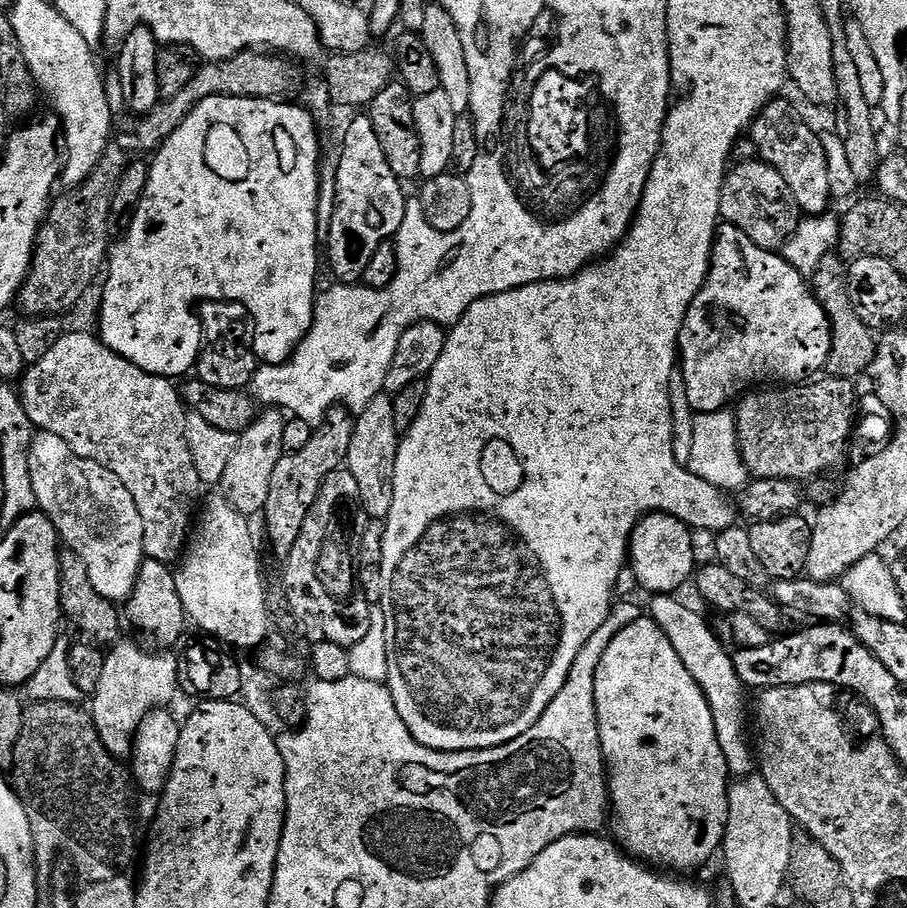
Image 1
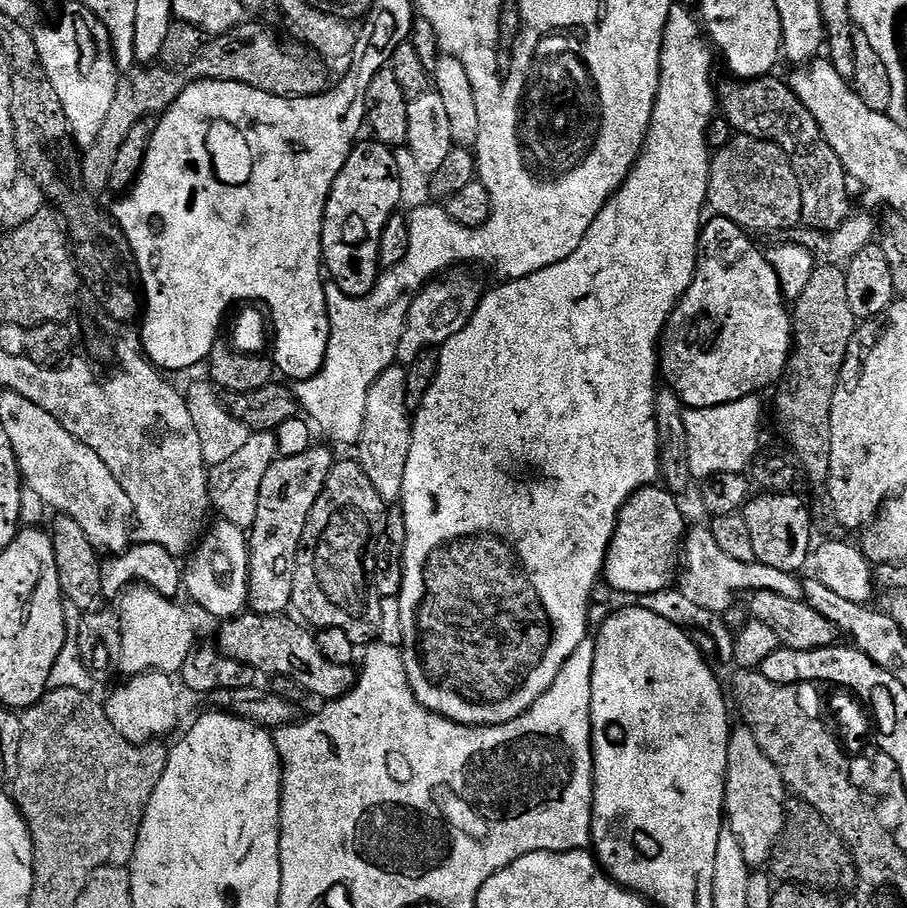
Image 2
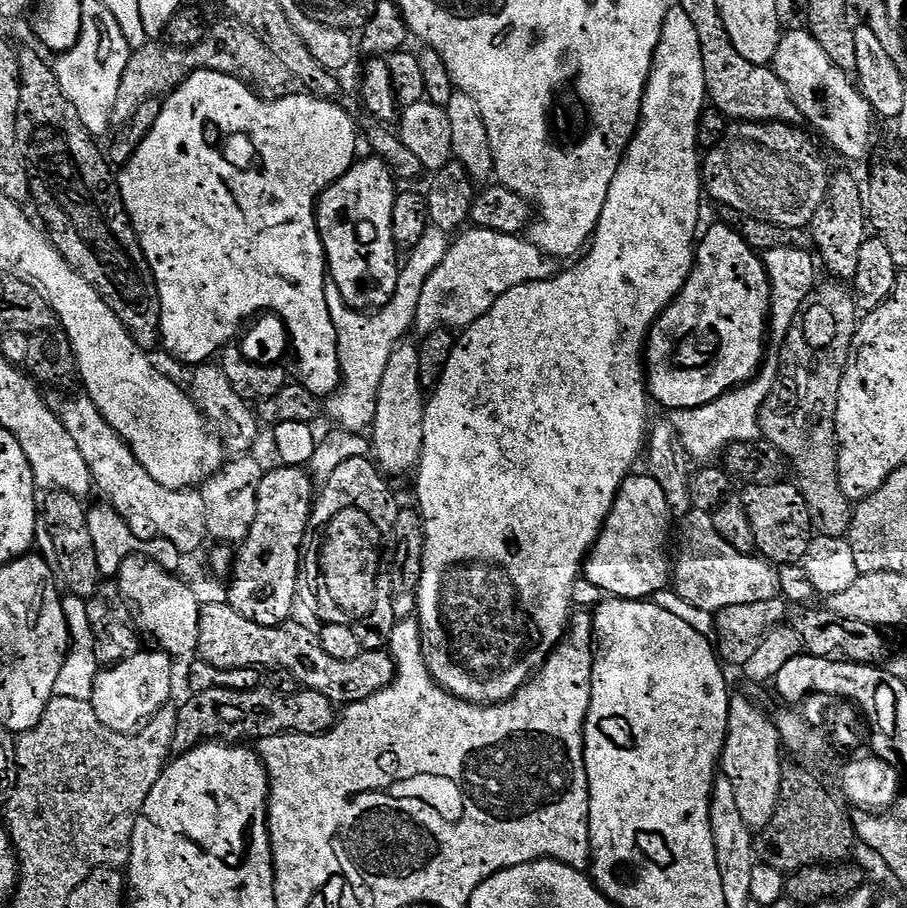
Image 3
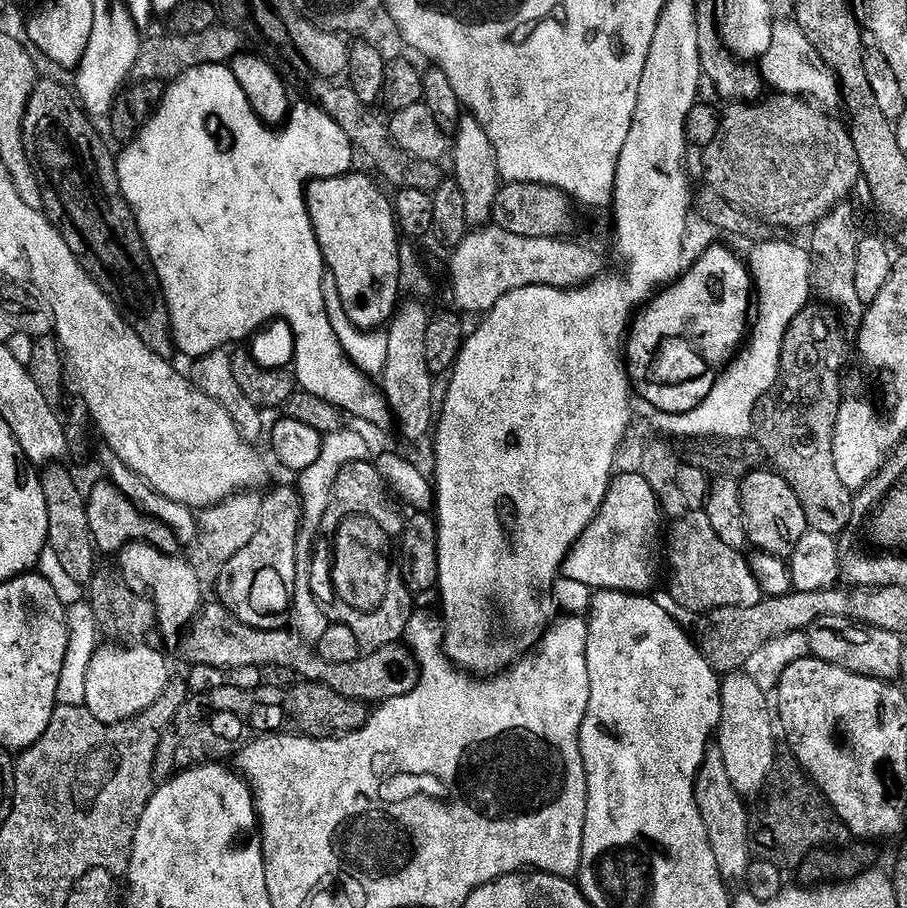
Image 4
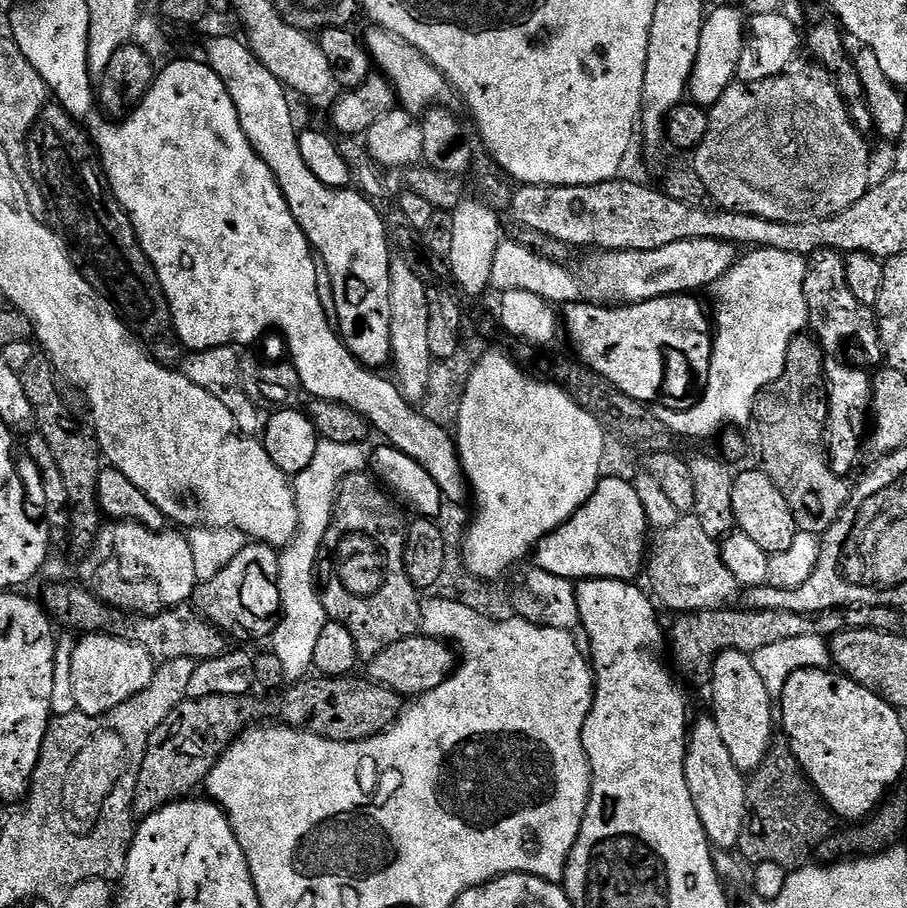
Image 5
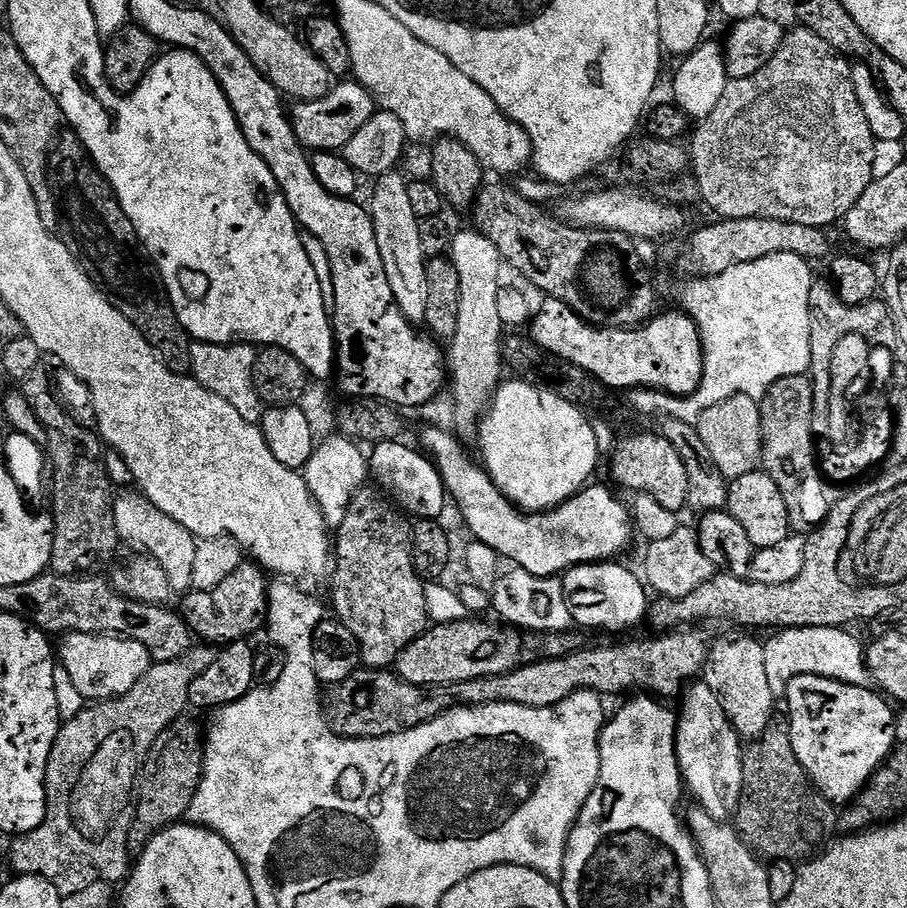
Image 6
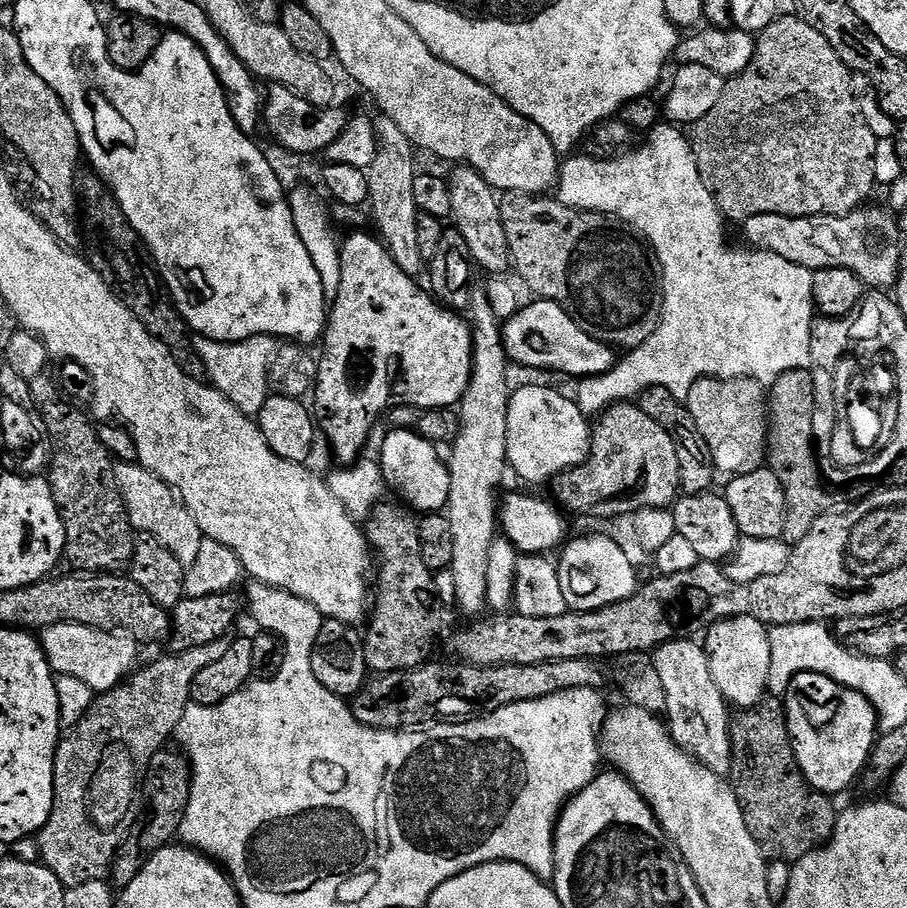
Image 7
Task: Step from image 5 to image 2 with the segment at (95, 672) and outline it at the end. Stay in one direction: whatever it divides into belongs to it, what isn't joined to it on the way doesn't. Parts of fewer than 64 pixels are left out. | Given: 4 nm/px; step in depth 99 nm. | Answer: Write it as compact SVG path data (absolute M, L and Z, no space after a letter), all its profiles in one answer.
M144 672L140 676L125 679L124 685L109 698L106 703L106 713L108 720L114 726L114 730L126 742L137 746L148 746L159 736L168 736L176 728L176 723L180 720L180 708L176 705L176 688L172 685L173 677L163 672Z

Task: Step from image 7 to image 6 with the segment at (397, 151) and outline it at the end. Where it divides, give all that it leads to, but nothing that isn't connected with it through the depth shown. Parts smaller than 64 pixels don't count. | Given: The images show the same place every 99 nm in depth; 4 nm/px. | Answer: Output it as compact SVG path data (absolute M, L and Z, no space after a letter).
M393 170L375 181L370 215L374 226L374 238L378 238L378 251L382 254L382 266L394 294L398 310L410 323L423 325L427 310L426 247L419 241L420 217L414 214L408 193L409 181Z

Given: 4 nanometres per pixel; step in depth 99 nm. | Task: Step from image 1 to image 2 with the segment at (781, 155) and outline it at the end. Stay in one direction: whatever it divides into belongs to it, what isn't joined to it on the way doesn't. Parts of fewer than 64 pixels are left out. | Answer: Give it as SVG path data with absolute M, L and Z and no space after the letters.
M766 75L756 80L737 84L720 102L720 110L723 119L730 122L732 130L737 135L754 137L758 140L770 141L778 145L788 156L792 168L799 178L800 189L802 190L802 214L801 223L808 228L818 229L820 232L832 232L838 229L851 216L853 208L850 200L850 177L842 166L838 154L834 153L834 148L825 140L817 120L803 106L801 100L793 91L791 85L773 75Z

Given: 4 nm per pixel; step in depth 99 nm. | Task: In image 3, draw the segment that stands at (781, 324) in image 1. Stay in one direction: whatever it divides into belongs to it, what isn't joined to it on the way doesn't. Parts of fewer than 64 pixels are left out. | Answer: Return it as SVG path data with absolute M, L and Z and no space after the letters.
M716 222L695 245L688 281L648 331L642 359L646 365L649 397L667 410L701 408L748 383L762 368L764 335L770 332L771 307L772 288L768 285L763 259L740 237L733 225Z

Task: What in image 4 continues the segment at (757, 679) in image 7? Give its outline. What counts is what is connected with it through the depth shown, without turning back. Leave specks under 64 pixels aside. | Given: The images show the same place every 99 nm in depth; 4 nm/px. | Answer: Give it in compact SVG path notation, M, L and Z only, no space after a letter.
M743 671L723 677L720 686L722 714L718 729L718 747L722 762L726 762L726 774L730 774L734 790L744 798L755 797L763 788L778 755L778 728L774 723L773 709L772 712L768 709L768 700L765 692L758 690L754 678L750 678Z

